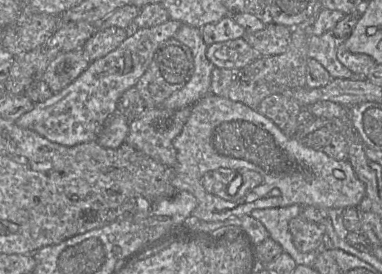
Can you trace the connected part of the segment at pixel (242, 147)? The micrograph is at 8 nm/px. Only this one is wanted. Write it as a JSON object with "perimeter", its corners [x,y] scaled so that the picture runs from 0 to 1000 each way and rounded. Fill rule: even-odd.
{"perimeter":[[[555,339],[542,343],[539,350],[529,354],[521,369],[516,369],[503,391],[500,391],[500,416],[484,449],[474,485],[453,511],[453,533],[461,547],[461,573],[463,591],[458,609],[453,613],[453,653],[450,653],[450,675],[458,682],[463,701],[471,697],[490,697],[500,704],[516,730],[516,752],[500,777],[500,792],[510,792],[526,807],[539,810],[573,810],[573,807],[589,807],[594,799],[602,799],[607,792],[628,792],[636,785],[654,785],[654,777],[668,763],[699,763],[699,759],[728,759],[728,755],[751,755],[759,748],[788,748],[788,752],[819,752],[827,759],[835,759],[840,766],[861,766],[869,759],[935,759],[950,723],[958,715],[958,690],[955,672],[945,664],[924,613],[919,595],[911,584],[890,584],[882,588],[864,569],[859,569],[853,558],[848,558],[843,547],[825,547],[812,536],[804,536],[793,529],[777,504],[770,500],[754,500],[749,496],[725,460],[712,445],[707,434],[696,431],[686,416],[681,416],[670,401],[660,401],[654,391],[628,376],[615,372],[568,347],[560,347]],[[576,613],[592,613],[592,617],[649,617],[675,628],[686,650],[688,668],[657,693],[652,693],[634,723],[628,723],[620,734],[592,734],[581,723],[573,723],[558,708],[545,704],[531,675],[529,675],[529,646],[531,639],[545,624],[571,620]]]}

